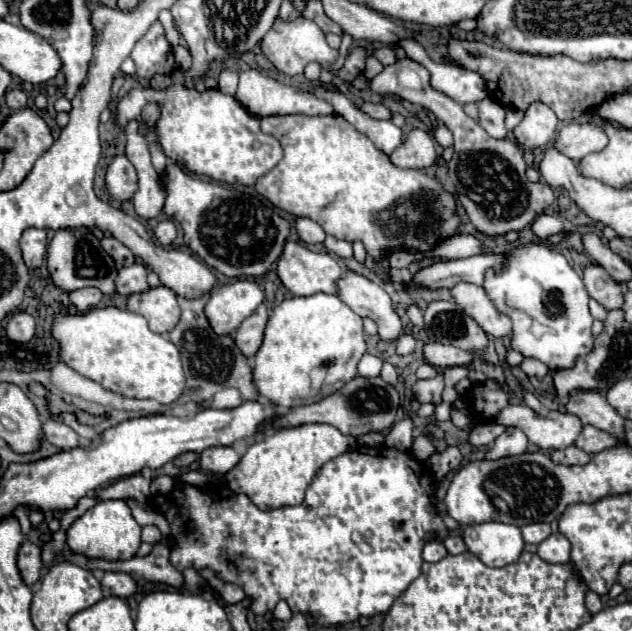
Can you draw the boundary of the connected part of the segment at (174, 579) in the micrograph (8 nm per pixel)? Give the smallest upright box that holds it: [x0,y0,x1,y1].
[88,545,182,589]

